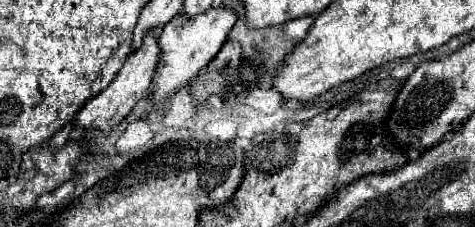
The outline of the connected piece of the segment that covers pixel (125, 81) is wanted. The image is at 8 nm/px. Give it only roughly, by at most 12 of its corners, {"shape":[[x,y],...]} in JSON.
{"shape":[[157,32],[129,54],[77,114],[81,128],[111,130],[151,90]]}

